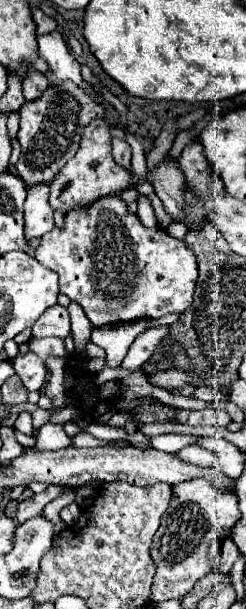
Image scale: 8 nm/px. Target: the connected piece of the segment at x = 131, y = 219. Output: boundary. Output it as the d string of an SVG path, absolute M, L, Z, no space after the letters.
M117 195L101 197L85 209L67 213L63 231L53 229L41 237L35 259L59 275L61 293L81 303L93 327L183 313L193 303L197 281L193 253L163 229L145 229Z

